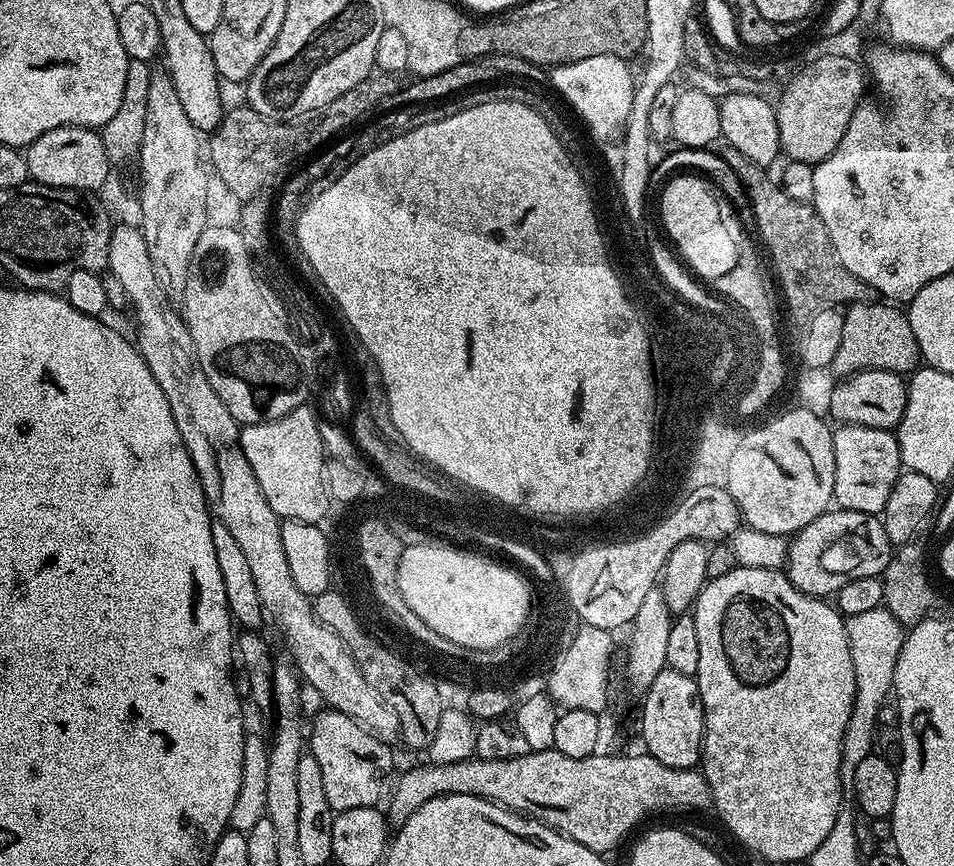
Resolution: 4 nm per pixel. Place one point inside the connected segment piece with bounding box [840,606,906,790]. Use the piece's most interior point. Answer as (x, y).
(876, 638)

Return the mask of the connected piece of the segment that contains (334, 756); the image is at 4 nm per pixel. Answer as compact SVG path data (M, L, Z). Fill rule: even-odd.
M333 710L321 711L316 721L310 724L310 755L322 766L322 783L326 790L326 802L330 802L333 813L359 808L375 808L381 802L380 795L384 792L384 783L394 772L393 749L384 743L367 728L346 713Z

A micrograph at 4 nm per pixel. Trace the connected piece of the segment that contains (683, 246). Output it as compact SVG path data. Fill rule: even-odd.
M676 174L663 188L664 193L660 196L660 216L664 219L662 228L683 263L704 282L714 282L733 270L738 262L738 247L722 222L713 185L700 174Z

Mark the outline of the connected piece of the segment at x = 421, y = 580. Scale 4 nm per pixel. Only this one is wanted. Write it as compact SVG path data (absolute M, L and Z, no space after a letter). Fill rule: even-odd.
M412 548L397 566L397 582L402 598L430 630L442 634L450 642L466 648L497 648L521 631L528 616L528 584L504 564L495 564L482 554L460 556L444 548Z

